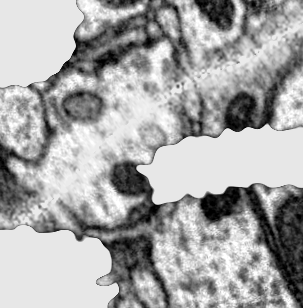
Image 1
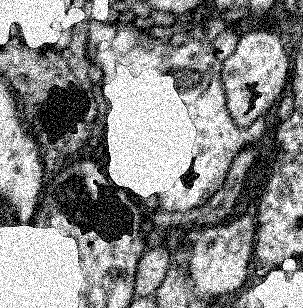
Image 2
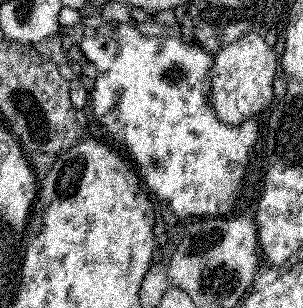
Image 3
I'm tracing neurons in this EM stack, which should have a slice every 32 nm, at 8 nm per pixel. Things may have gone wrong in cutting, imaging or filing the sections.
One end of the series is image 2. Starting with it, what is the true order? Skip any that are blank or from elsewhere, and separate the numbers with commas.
2, 1, 3

